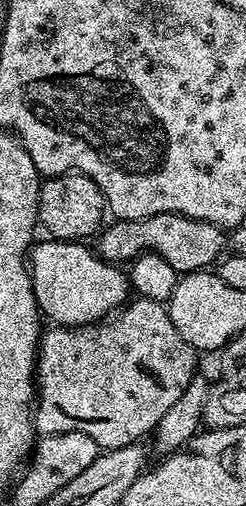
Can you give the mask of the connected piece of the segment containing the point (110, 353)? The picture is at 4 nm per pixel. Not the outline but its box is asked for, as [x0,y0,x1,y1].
[35,297,199,451]

